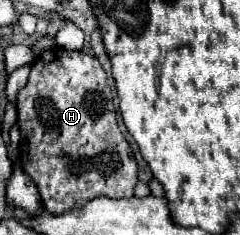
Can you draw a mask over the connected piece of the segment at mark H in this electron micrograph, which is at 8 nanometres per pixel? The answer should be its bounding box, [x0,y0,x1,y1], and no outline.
[17,47,139,215]

